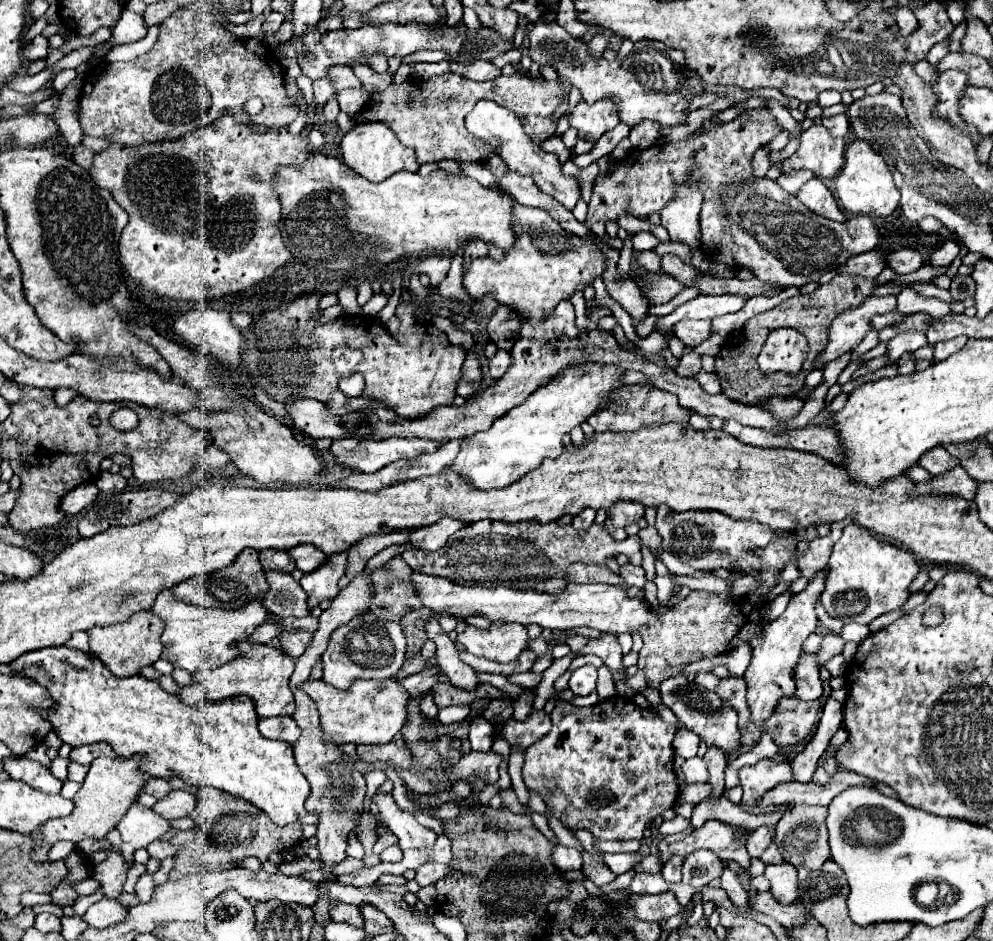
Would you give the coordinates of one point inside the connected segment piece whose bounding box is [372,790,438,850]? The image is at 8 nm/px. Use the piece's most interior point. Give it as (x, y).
(404, 826)

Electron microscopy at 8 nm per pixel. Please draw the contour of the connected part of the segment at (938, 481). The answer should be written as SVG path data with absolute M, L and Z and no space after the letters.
M956 466L952 472L944 472L944 476L934 476L928 484L916 484L916 494L956 494L964 500L974 500L976 484L962 466Z

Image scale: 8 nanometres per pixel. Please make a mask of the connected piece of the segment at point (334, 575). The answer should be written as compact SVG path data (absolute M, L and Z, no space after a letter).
M336 552L328 556L322 566L302 576L300 586L306 590L308 604L312 604L312 608L326 598L332 600L338 594L338 580L346 572L346 560L348 552Z

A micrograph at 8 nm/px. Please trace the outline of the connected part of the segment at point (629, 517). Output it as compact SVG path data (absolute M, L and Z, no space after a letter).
M620 502L620 504L614 504L608 510L608 517L612 519L615 526L624 528L632 523L637 523L638 520L642 520L644 518L644 510L646 508L640 506L640 504Z

